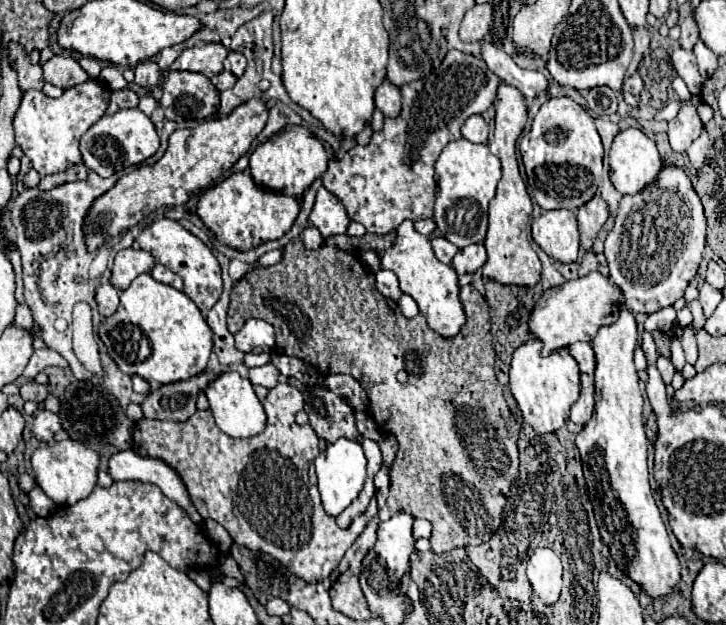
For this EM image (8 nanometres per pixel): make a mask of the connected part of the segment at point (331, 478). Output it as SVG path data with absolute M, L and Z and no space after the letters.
M345 436L337 438L337 442L327 444L327 450L315 458L315 472L319 478L321 502L331 516L339 516L361 492L367 478L367 460L363 454L363 446L359 440L349 440Z

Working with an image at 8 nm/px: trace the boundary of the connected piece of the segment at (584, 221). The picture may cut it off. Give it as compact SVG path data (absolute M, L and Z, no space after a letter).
M595 194L575 214L577 214L577 222L579 222L579 232L581 232L581 248L589 250L593 240L597 238L601 226L609 218L609 204L601 198L601 194Z

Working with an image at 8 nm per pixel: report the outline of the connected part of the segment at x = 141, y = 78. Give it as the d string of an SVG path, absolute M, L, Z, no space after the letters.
M149 60L149 62L143 62L135 68L135 80L133 82L141 88L153 88L159 80L159 74L161 74L161 70L159 70L157 62Z

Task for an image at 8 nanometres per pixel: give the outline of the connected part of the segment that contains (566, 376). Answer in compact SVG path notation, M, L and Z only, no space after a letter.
M531 340L513 352L509 370L509 388L517 400L517 408L523 420L535 430L535 434L551 434L565 426L569 410L579 396L579 366L567 350L553 352L541 358L541 342Z

